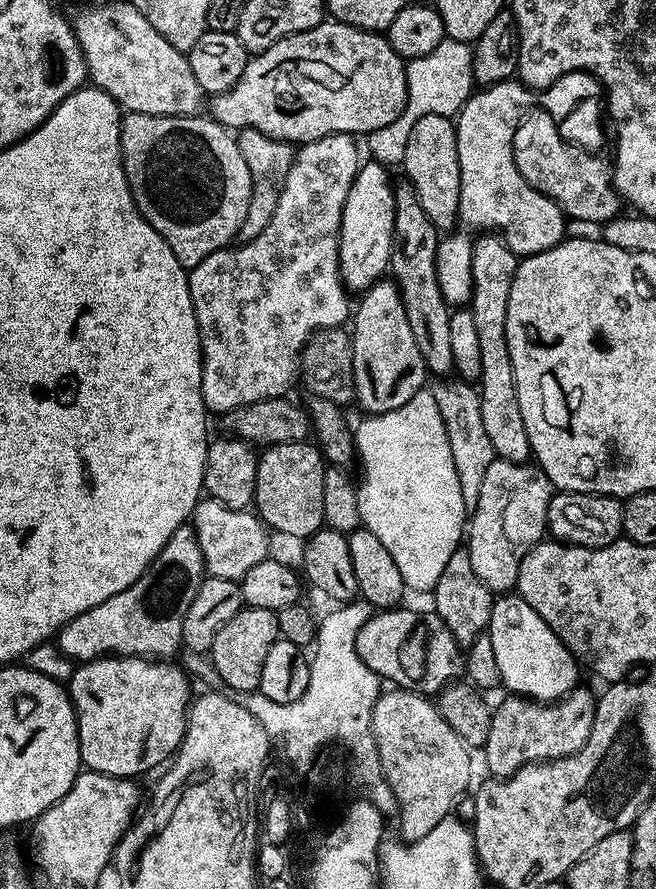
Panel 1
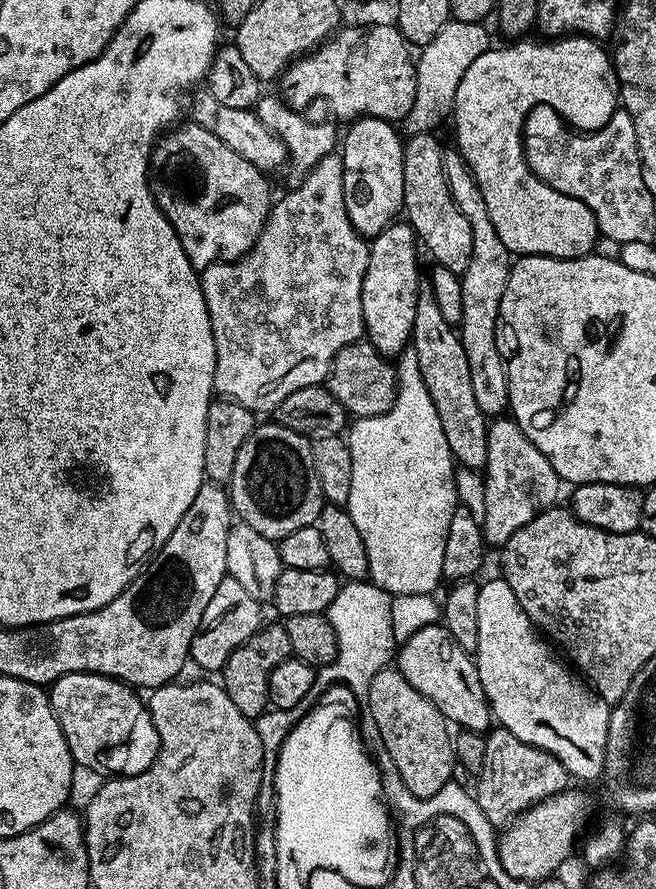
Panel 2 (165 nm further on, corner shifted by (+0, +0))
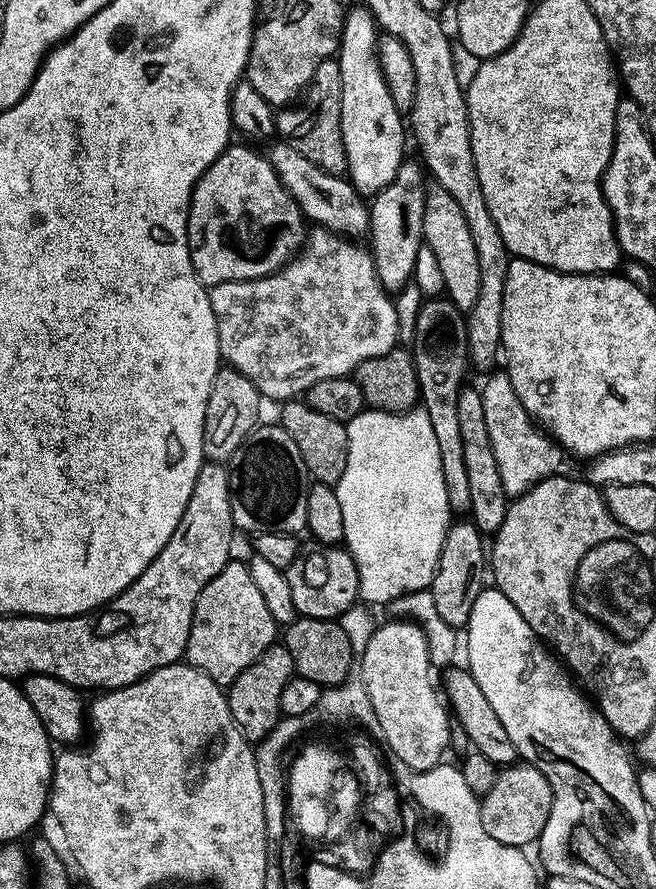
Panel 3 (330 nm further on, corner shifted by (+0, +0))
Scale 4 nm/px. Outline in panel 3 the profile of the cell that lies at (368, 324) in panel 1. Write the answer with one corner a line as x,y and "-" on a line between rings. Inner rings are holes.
405,159
394,182
386,186
370,204
370,251
381,284
399,290
413,279
418,250
424,242
424,207
426,206
426,169
419,159

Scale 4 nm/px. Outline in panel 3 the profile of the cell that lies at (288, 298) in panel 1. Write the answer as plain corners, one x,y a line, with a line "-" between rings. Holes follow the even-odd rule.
321,226
313,227
307,233
304,247
287,264
280,267
277,272
272,272
269,276
263,276
257,280
235,280
234,282
213,284
208,297
210,298
210,306
214,310
214,318
218,326
218,342
220,343
221,357
236,371
241,372
243,376
248,376
250,382
254,382
254,386
260,391
261,397
268,399
269,396
272,400
280,400
279,402
287,402
299,397
301,394
307,393
308,388
314,386
314,382
322,382
322,378
352,376
356,371
356,367
362,362
366,362
370,358
378,358
382,354
389,352
390,349
397,347
399,340
396,339
402,335
398,314
396,313
396,305
393,297
389,295
378,278
376,267
372,261
371,251
365,245
363,248
360,242
357,242
355,239
345,238
339,232
332,232
329,228

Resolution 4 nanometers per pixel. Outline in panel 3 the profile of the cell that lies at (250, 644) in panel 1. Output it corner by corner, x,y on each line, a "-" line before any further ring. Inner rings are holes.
277,642
271,644
253,664
246,666
246,670
242,670
242,674
238,674
232,684
227,685
230,714
248,741
261,741
282,719
282,690
286,687
286,682
290,682
295,675
296,667
294,658
290,658
290,650
283,642

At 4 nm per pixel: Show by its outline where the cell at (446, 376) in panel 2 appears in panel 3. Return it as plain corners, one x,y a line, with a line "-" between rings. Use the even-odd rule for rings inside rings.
465,386
460,389
458,422
462,430
462,455
466,458
466,478
470,478
470,519
481,533
495,534
508,513
510,494
502,486
502,474
498,474
498,462
494,462
494,446
490,446
479,387

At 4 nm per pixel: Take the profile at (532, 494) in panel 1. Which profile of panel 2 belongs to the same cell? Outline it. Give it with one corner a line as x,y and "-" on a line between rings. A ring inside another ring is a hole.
496,418
488,426
488,458
484,463
483,479
486,496
486,520
482,525
485,545
502,546
514,534
514,530
522,530
526,522
530,522
537,514
553,507
557,503
556,495
560,492
562,481
560,475
550,466
546,454
526,438
523,430
511,418

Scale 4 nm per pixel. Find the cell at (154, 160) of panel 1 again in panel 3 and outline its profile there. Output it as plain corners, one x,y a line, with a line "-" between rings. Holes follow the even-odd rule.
235,144
225,148
223,154
202,174
202,178
198,178
188,207
190,258
198,278
206,286
269,276
287,264
304,247
306,239
304,212
282,186
267,155
260,153
259,156
252,148

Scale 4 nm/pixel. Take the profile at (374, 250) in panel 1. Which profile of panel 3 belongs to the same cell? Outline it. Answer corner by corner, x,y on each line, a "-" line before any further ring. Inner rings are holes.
363,6
357,8
348,8
344,18
344,33
340,35
340,47
338,49
338,59
340,61
340,129
342,130
342,142
346,150
346,169
347,179
352,181
352,185
356,187
356,191
365,198
374,198
382,190
386,190
386,186
390,186
394,182
394,178
398,174
398,170
404,165
406,153
404,153
404,132
406,136
406,120
402,113
394,106
394,98
392,90
388,87
388,78
384,74
381,57
378,55
378,36
376,40
376,32
378,33
378,25
372,18
372,11

